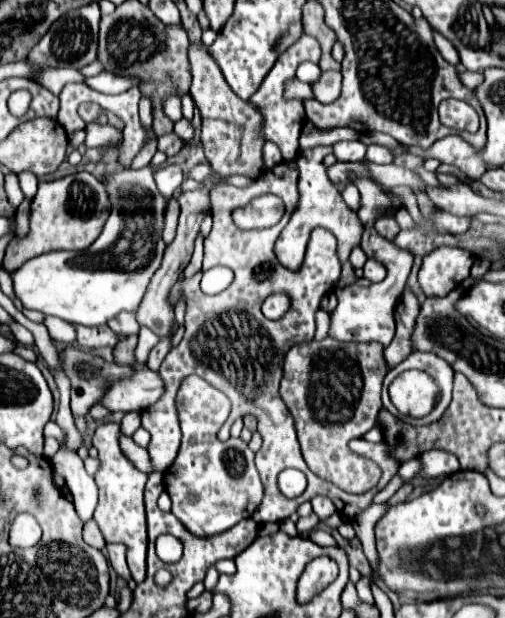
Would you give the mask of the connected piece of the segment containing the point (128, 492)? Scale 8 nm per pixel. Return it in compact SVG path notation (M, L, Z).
M102 423L96 427L92 435L92 445L98 449L98 457L102 461L100 471L96 473L98 485L98 507L94 511L94 519L106 539L106 543L124 543L128 547L128 567L132 571L132 579L142 583L146 579L146 511L144 511L144 485L148 475L138 471L132 461L120 451L120 425L118 423Z

